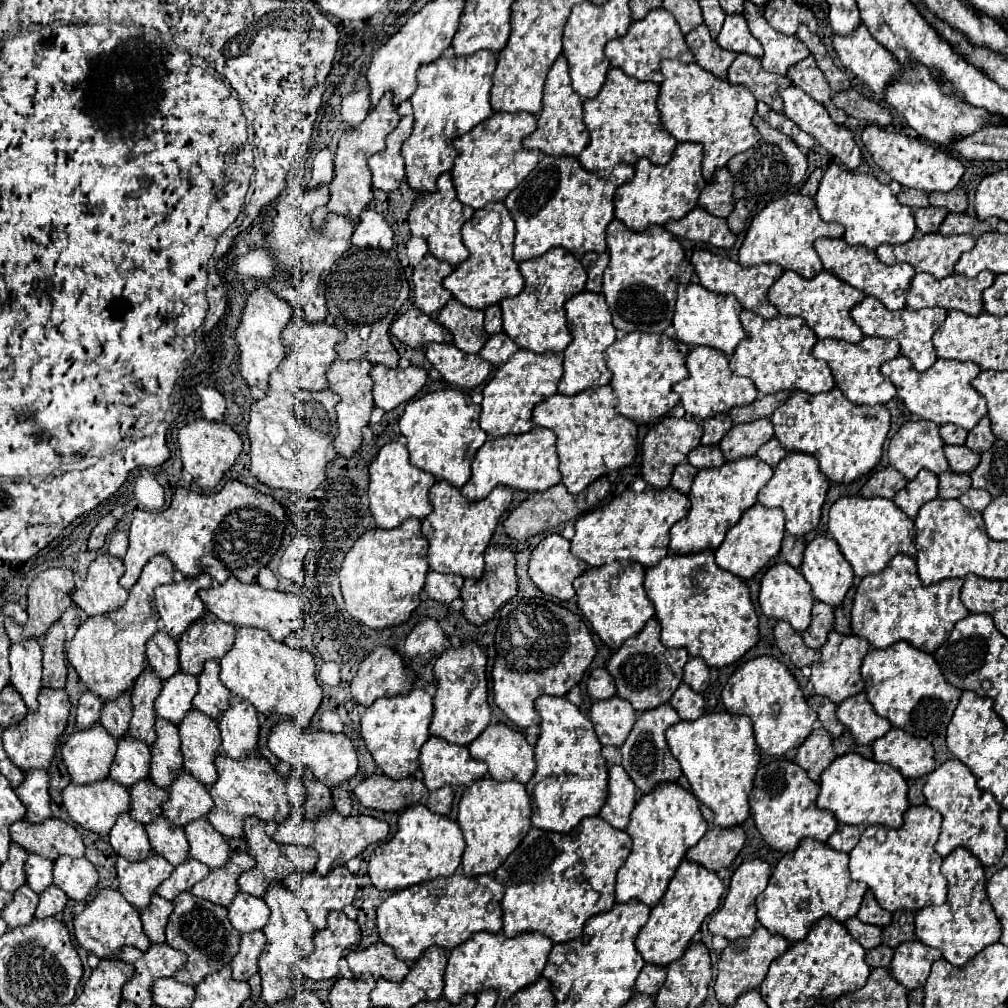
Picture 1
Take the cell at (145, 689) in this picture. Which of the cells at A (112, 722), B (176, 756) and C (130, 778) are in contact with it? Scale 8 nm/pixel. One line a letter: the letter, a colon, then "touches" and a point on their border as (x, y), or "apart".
A: touches (132, 712)
B: touches (155, 732)
C: touches (139, 740)

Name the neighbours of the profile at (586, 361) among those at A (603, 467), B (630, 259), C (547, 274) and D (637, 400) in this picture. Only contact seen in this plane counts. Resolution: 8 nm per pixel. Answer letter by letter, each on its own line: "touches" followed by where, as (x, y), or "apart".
A: touches (581, 391)
B: touches (609, 313)
C: touches (566, 319)
D: touches (605, 360)

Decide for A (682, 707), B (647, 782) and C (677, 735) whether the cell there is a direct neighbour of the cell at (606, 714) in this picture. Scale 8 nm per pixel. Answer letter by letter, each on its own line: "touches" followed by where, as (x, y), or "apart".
A: apart
B: touches (630, 731)
C: apart

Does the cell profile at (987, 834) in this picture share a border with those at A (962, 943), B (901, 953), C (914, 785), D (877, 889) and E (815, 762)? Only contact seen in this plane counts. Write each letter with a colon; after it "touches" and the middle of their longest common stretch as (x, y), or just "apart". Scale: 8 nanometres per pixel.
A: touches (969, 851)
B: apart
C: touches (923, 792)
D: touches (940, 828)
E: apart

